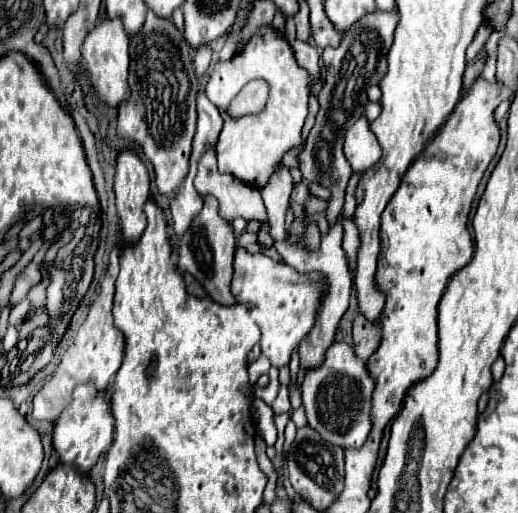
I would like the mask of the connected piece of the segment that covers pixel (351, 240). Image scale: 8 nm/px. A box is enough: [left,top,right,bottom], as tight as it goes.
[341,215,359,271]

